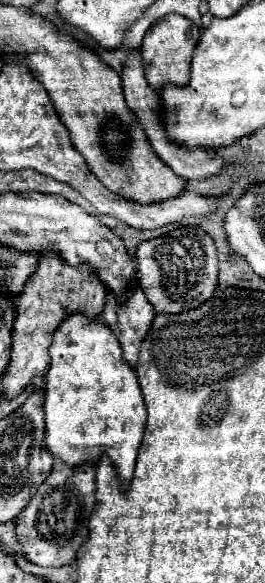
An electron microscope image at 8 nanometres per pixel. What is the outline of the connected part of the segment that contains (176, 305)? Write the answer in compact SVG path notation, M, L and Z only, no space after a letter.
M185 227L181 237L155 237L137 247L139 281L145 297L157 313L177 315L211 299L217 289L217 249L213 239L199 227Z

